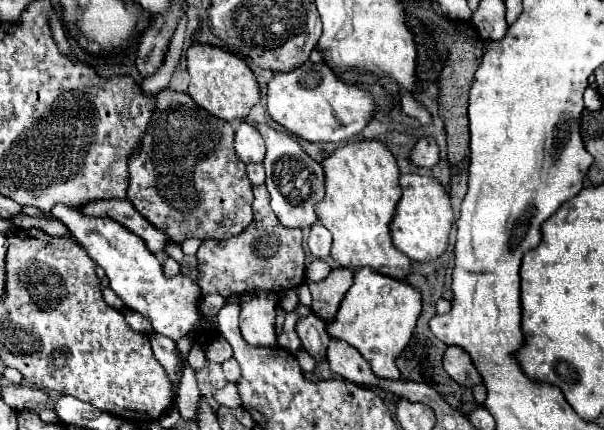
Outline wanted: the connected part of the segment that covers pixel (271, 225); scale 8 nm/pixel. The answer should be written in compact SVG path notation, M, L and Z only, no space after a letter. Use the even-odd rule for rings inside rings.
M265 186L253 188L253 224L249 224L239 236L229 240L205 240L197 250L199 278L197 284L207 294L241 296L247 292L273 292L297 288L305 280L305 252L303 252L303 230L285 228L269 206L269 192Z

